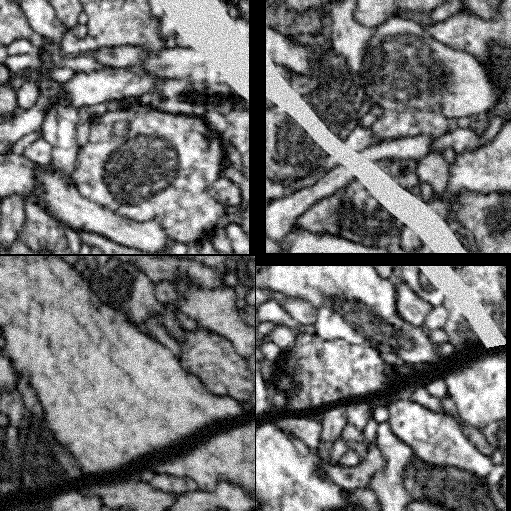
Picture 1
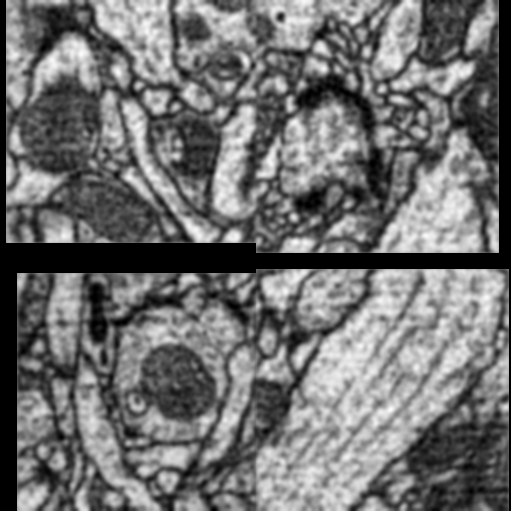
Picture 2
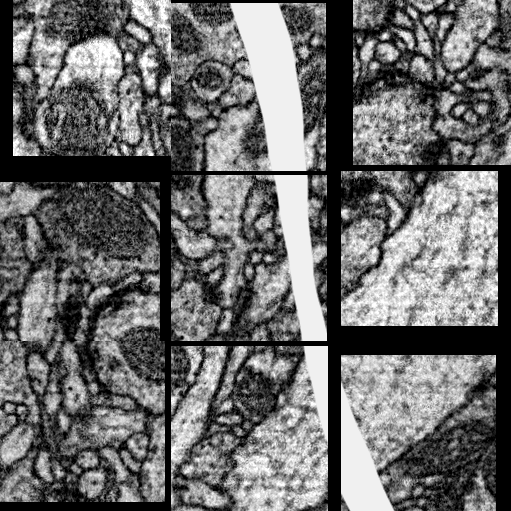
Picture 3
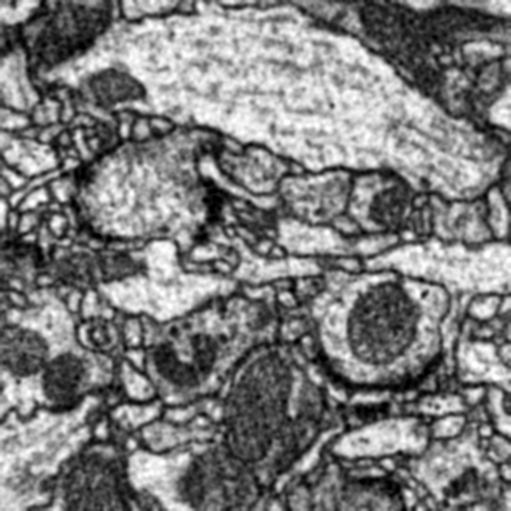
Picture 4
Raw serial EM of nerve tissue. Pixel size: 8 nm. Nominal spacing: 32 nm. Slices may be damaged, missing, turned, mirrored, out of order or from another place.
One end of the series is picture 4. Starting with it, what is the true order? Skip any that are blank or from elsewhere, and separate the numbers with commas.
4, 3, 1, 2

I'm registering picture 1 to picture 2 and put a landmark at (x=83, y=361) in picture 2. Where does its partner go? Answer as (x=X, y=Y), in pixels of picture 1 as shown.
(x=166, y=82)

